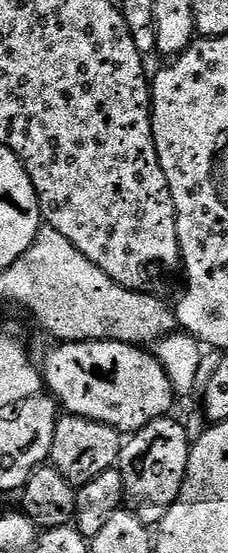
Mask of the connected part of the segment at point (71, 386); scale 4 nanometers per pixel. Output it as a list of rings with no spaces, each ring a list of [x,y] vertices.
[[[73,341],[54,345],[44,361],[41,360],[41,376],[45,388],[71,416],[90,418],[106,423],[121,433],[133,433],[144,429],[152,421],[167,416],[176,399],[175,389],[168,373],[155,354],[141,346],[124,344],[121,341]]]

